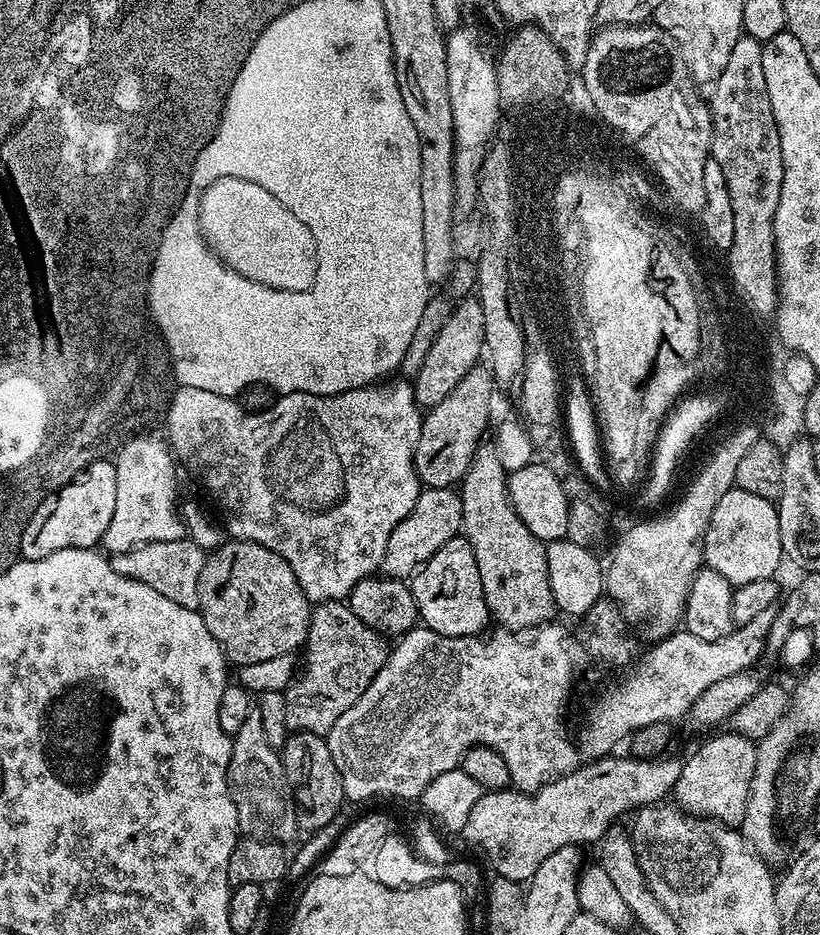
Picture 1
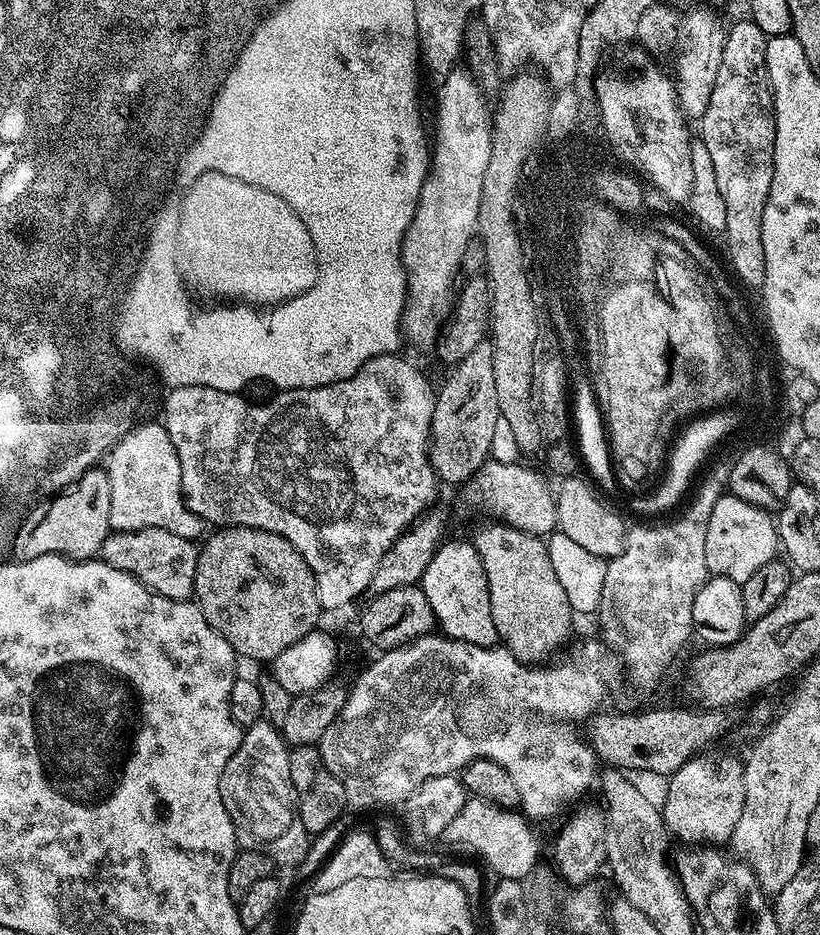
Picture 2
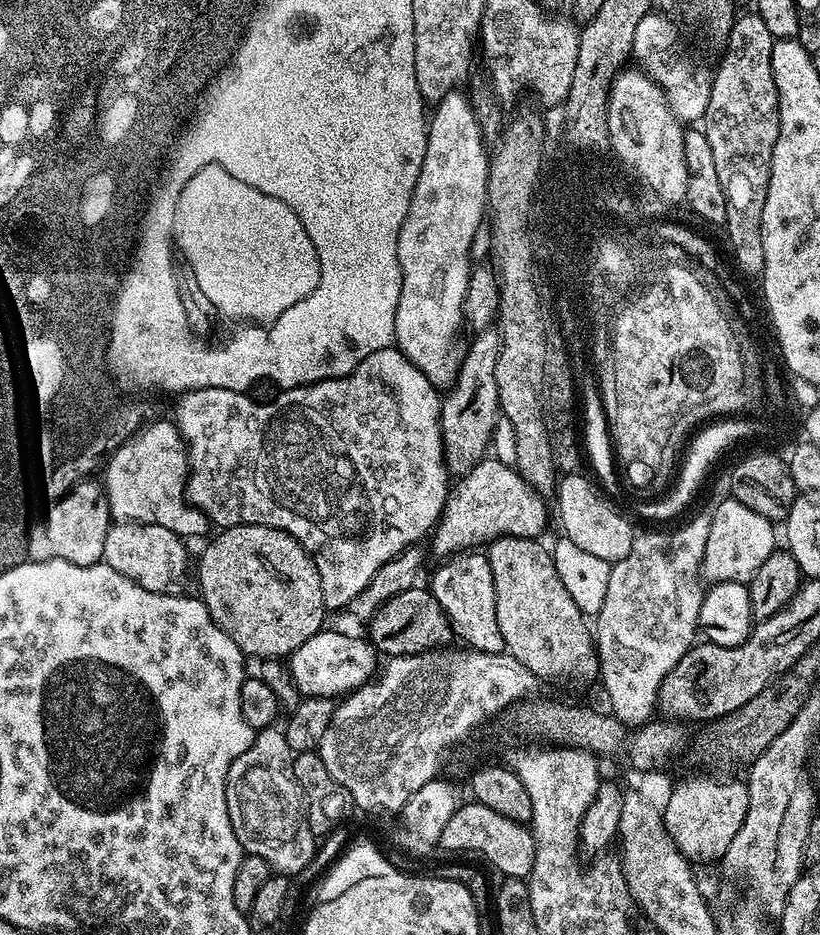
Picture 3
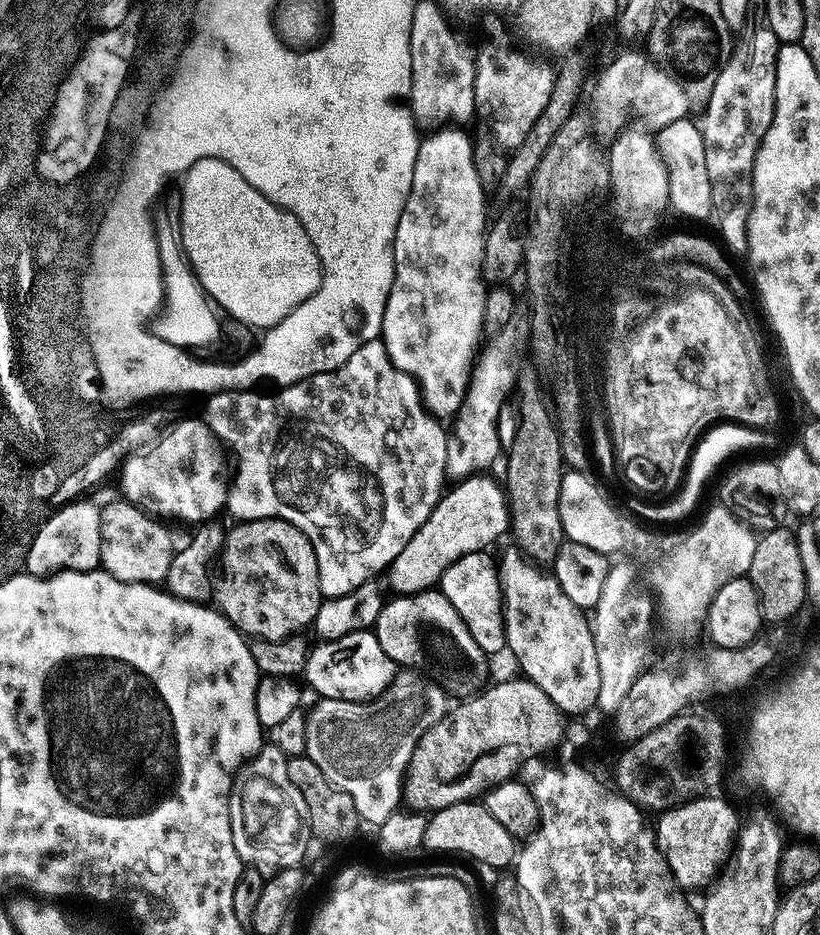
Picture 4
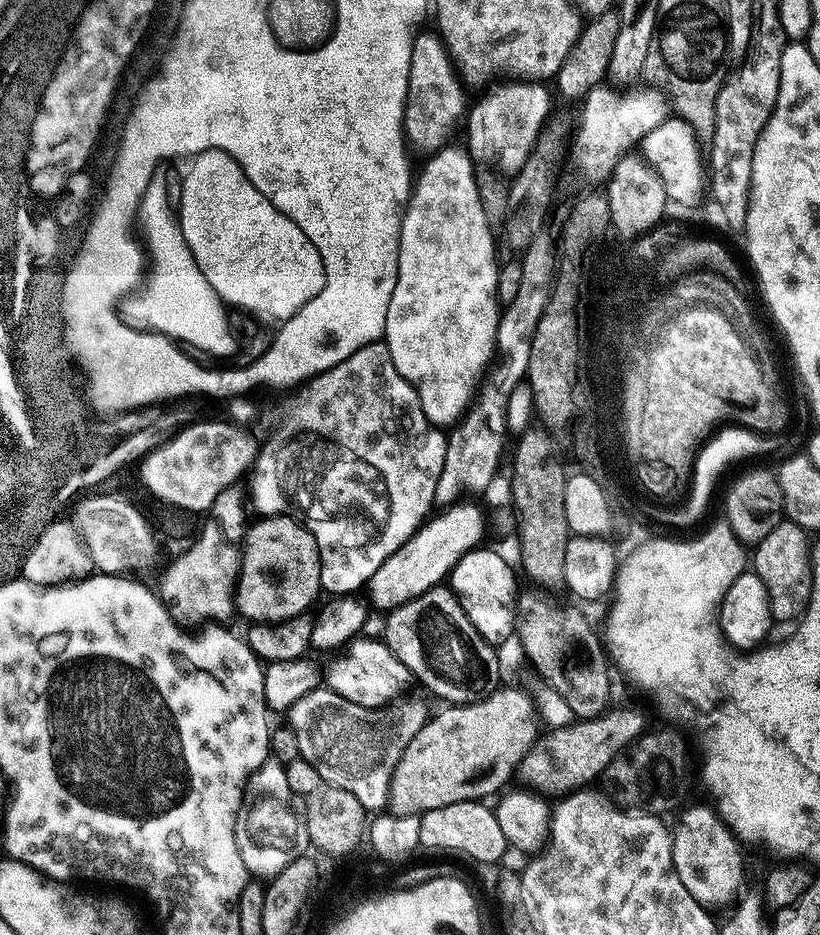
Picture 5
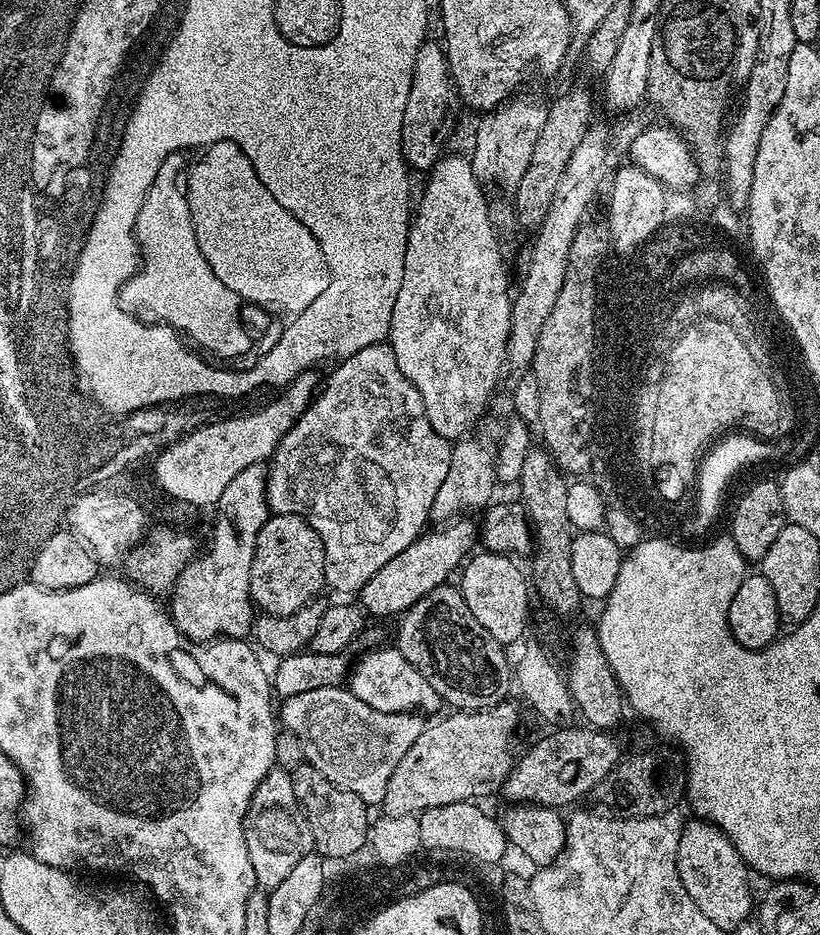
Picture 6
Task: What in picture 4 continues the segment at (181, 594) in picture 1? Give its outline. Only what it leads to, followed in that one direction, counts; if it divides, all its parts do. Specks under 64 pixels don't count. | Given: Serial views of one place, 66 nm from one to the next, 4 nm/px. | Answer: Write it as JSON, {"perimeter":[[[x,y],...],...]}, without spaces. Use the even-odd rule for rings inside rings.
{"perimeter":[[[119,499],[116,504],[116,566],[102,566],[103,571],[122,582],[163,585],[168,579],[174,547],[171,534],[159,523],[163,524],[155,515]]]}

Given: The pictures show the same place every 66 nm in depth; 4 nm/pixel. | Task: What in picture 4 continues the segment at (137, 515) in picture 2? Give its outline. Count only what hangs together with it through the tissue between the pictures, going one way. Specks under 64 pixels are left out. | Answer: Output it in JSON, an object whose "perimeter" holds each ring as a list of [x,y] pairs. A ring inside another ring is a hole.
{"perimeter":[[[203,419],[179,420],[159,433],[160,441],[153,448],[137,456],[129,455],[119,465],[120,488],[127,503],[141,507],[149,514],[160,518],[173,516],[176,520],[189,520],[192,526],[200,526],[211,521],[215,517],[212,515],[225,507],[226,484],[220,474],[219,447],[214,445]]]}

